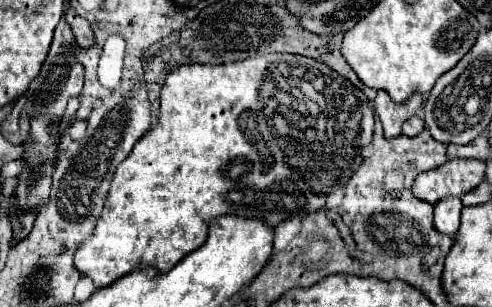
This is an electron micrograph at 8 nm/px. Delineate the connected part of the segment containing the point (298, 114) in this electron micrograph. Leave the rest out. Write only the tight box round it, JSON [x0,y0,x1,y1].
[75,53,375,289]

